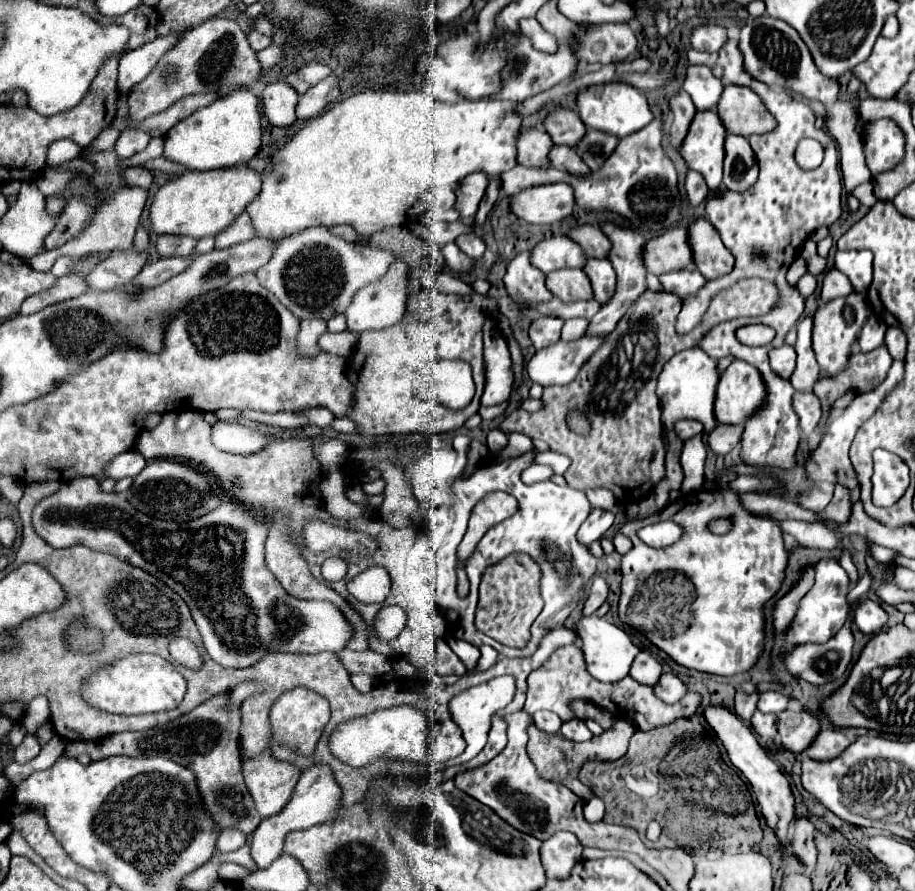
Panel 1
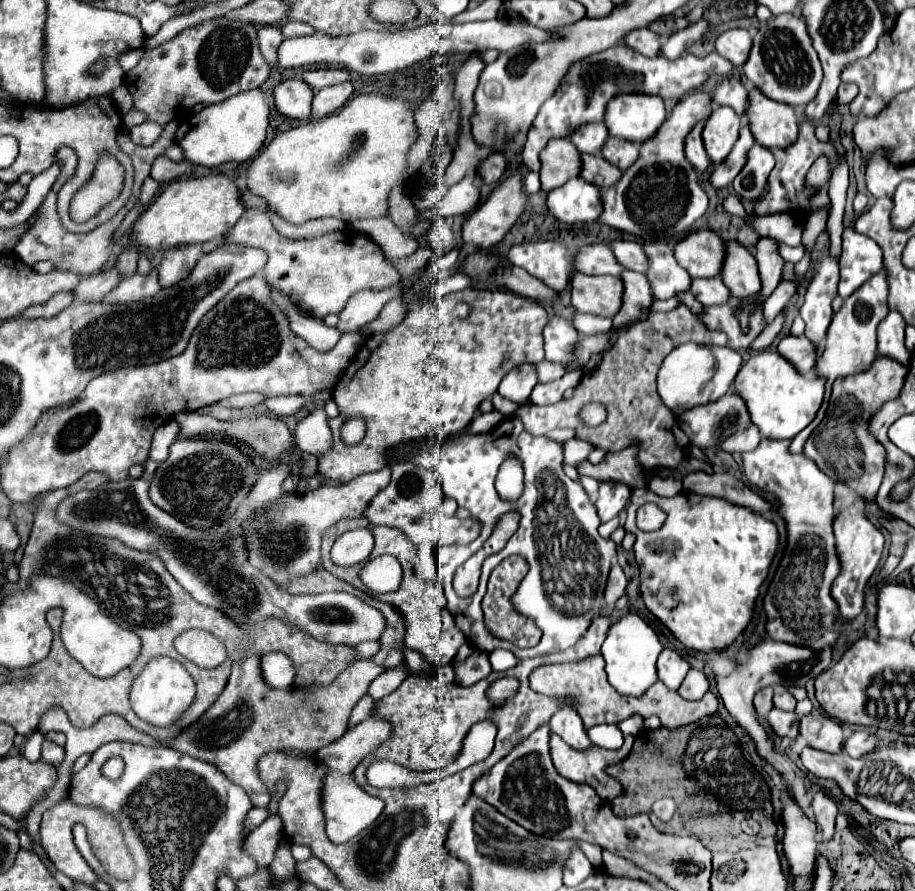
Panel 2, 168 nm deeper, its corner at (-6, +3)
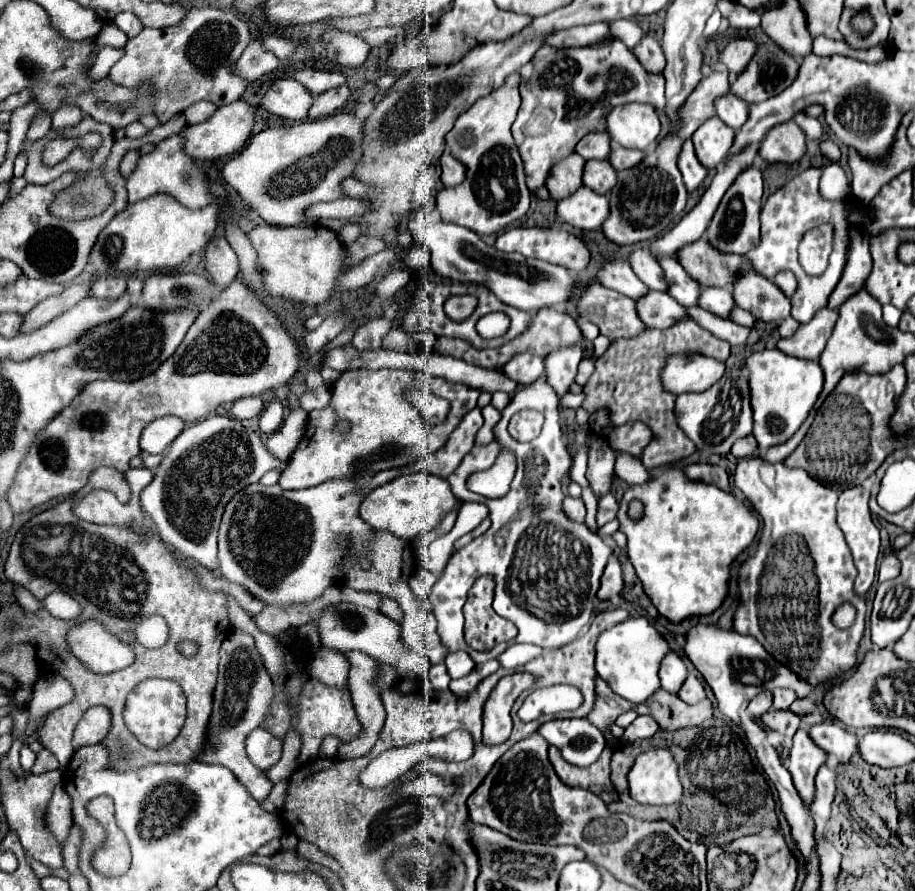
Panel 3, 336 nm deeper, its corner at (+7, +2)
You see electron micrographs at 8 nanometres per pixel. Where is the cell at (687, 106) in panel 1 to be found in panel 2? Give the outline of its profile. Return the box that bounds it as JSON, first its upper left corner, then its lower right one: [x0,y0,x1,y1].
[685,122,711,174]

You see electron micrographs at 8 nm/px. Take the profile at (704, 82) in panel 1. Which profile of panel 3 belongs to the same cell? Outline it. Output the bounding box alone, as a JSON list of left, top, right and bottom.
[714,93,748,131]

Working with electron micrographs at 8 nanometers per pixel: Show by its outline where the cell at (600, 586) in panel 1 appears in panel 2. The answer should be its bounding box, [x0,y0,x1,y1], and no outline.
[605,562,627,606]

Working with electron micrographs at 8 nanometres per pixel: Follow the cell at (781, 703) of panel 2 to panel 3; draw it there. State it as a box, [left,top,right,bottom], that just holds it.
[774,689,796,709]

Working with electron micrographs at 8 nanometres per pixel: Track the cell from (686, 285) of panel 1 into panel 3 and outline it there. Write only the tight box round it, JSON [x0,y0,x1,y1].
[698,287,734,317]

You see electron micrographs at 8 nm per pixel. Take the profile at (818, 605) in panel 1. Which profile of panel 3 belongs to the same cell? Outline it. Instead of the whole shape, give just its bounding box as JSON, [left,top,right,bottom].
[836,487,880,595]

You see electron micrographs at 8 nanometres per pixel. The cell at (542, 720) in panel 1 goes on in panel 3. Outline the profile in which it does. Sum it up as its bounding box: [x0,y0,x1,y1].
[538,719,606,767]

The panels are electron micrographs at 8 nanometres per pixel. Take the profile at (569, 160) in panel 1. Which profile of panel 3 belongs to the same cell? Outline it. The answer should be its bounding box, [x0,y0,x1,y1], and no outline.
[582,161,616,193]

